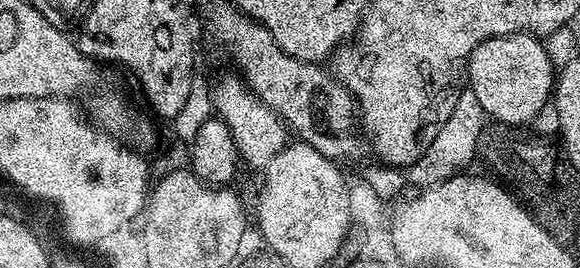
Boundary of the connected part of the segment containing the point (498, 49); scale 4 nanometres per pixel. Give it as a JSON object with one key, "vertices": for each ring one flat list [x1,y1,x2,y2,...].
{"vertices":[[511,34,480,42,466,63,467,86,484,115,509,126,525,126,552,97,555,67,544,43,532,34]]}

